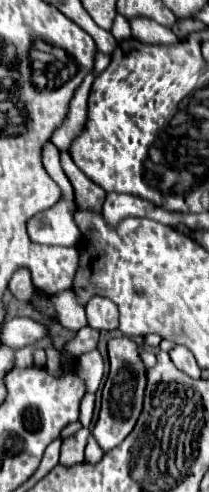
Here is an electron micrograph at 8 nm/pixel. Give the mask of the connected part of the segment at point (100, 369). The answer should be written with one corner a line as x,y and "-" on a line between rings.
97,349
82,354
78,358
78,375
82,375
86,379
86,387
88,393
96,393
102,375
104,375
104,359

